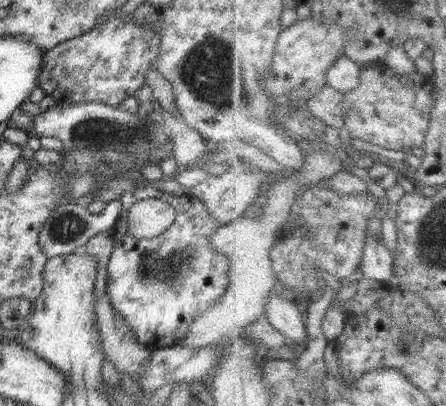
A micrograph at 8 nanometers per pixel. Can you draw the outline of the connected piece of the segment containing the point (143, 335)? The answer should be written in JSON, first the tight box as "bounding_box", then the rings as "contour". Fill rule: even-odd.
{"bounding_box":[106,185,234,351],"contour":[[[152,185],[134,187],[131,191],[121,194],[119,199],[122,203],[122,213],[113,228],[114,247],[106,265],[108,274],[106,294],[113,309],[123,316],[127,325],[137,336],[138,342],[152,351],[176,345],[177,341],[186,336],[195,318],[207,310],[214,310],[220,297],[224,296],[228,289],[227,283],[230,281],[228,269],[234,258],[226,258],[213,246],[214,236],[222,229],[222,225],[211,216],[206,204],[201,200],[189,195],[178,196],[162,192]],[[147,198],[157,198],[169,202],[176,213],[174,223],[166,232],[154,239],[133,238],[127,232],[129,209],[135,202]]]}

